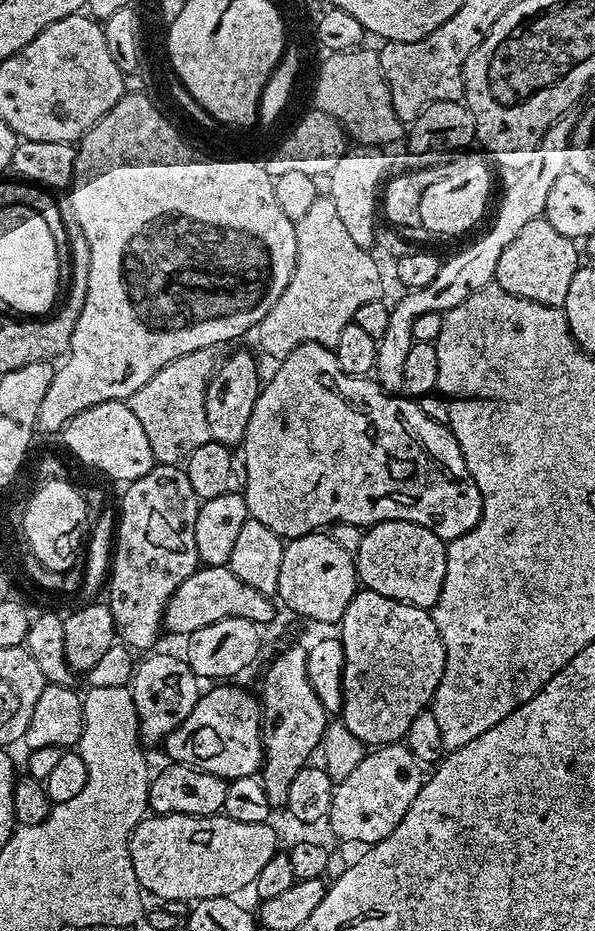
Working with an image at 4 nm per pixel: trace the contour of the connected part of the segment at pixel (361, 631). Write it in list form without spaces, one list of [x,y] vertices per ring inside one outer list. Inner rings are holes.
[[[360,590],[346,606],[338,631],[344,647],[344,725],[365,746],[403,741],[410,722],[431,705],[444,673],[446,650],[431,611]]]

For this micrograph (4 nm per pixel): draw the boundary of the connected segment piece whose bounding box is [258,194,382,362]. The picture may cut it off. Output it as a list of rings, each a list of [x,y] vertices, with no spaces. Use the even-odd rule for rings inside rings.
[[[317,195],[314,206],[302,214],[300,220],[295,221],[296,241],[298,254],[296,265],[286,286],[282,290],[282,298],[274,302],[274,306],[259,322],[260,348],[268,356],[273,356],[273,361],[279,362],[290,355],[298,346],[303,344],[320,344],[324,348],[335,350],[338,346],[338,337],[342,330],[356,319],[358,306],[371,300],[381,299],[380,293],[380,268],[371,255],[369,249],[358,246],[354,238],[350,238],[350,230],[346,230],[346,222],[338,216],[338,209],[334,206],[331,195]]]

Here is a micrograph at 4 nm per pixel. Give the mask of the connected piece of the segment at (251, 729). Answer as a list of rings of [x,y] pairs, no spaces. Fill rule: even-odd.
[[[224,682],[201,695],[192,713],[173,730],[164,741],[162,749],[169,761],[190,764],[229,782],[257,775],[264,762],[264,737],[262,735],[262,704],[244,688],[231,688]]]

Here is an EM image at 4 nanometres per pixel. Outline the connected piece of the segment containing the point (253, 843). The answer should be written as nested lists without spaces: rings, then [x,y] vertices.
[[[169,812],[167,814],[152,814],[137,824],[136,829],[132,832],[132,837],[128,839],[128,849],[130,850],[130,858],[134,866],[134,874],[138,878],[141,889],[145,893],[153,892],[157,896],[157,901],[168,902],[164,900],[188,900],[187,902],[195,902],[202,898],[214,898],[215,896],[235,897],[236,892],[240,892],[244,887],[255,885],[258,874],[262,874],[262,866],[266,866],[266,862],[270,862],[270,858],[278,850],[276,844],[276,832],[271,828],[271,823],[255,824],[254,822],[240,822],[234,818],[223,814],[215,816],[191,816],[190,814],[182,814],[181,812]]]

